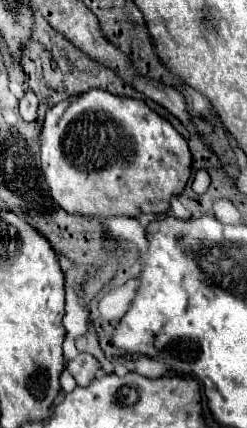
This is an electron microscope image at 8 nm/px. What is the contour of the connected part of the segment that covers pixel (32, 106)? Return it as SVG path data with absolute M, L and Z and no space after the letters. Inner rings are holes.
M27 92L19 102L19 110L25 122L35 122L37 120L37 96L33 92Z

